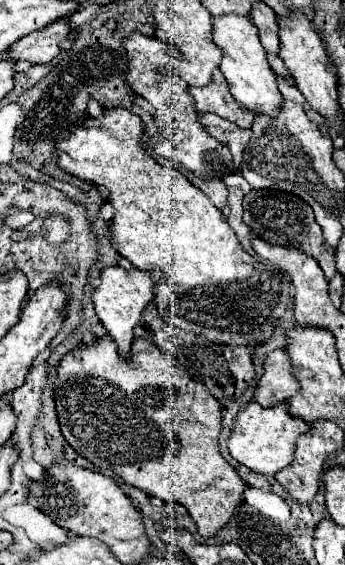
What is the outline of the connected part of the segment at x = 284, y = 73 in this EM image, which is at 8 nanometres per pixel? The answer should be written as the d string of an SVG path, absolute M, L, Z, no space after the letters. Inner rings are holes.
M268 54L268 62L270 62L271 68L282 76L289 85L294 83L294 79L291 77L284 63L278 58L278 56L270 56L270 54Z

